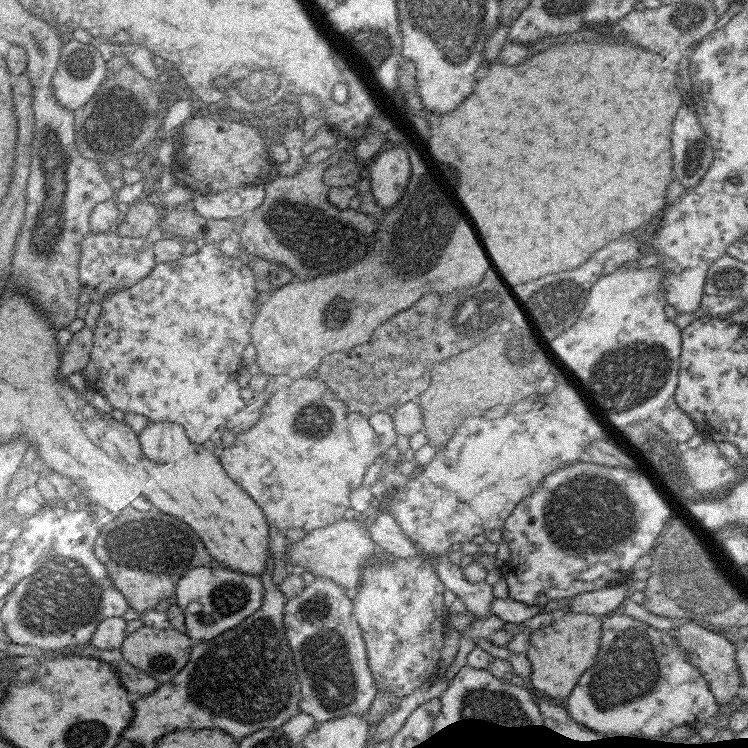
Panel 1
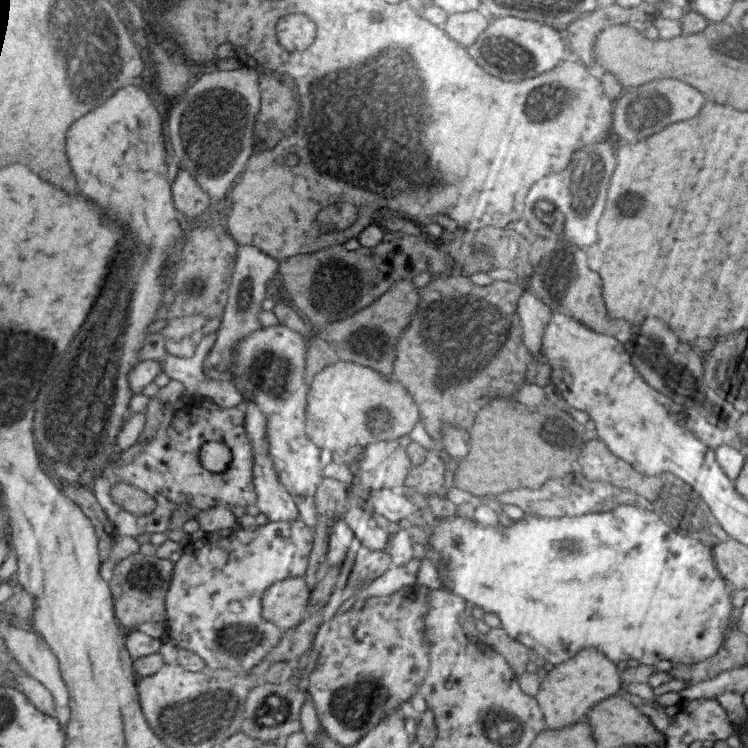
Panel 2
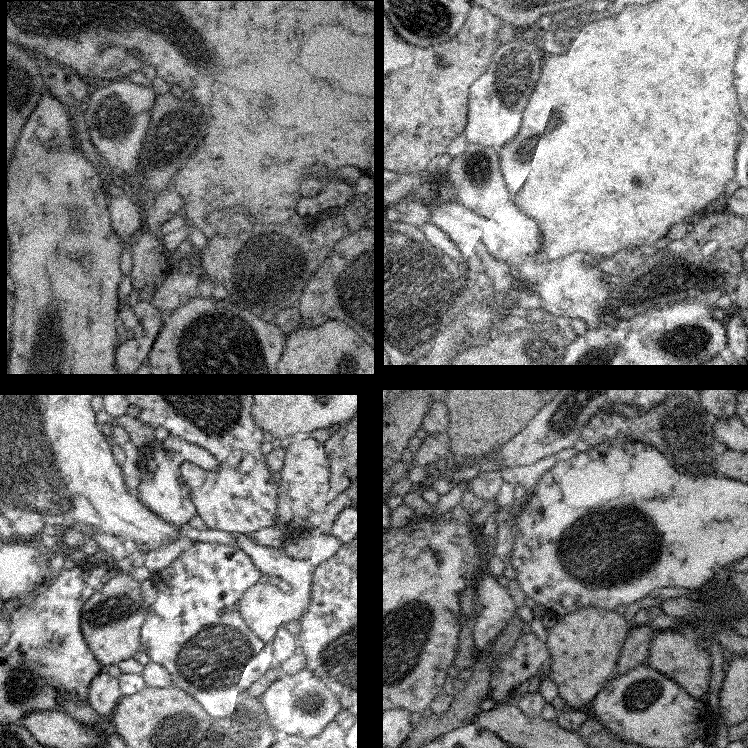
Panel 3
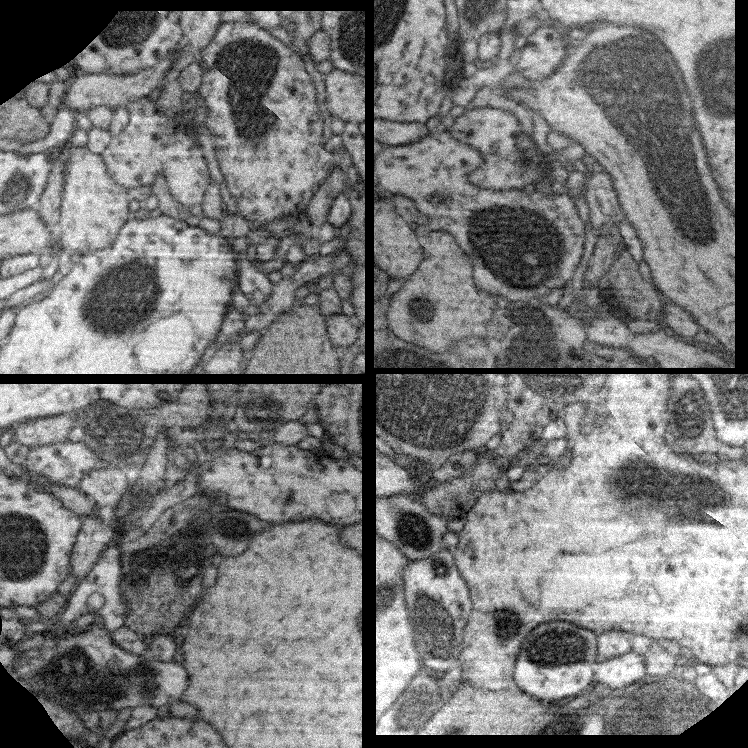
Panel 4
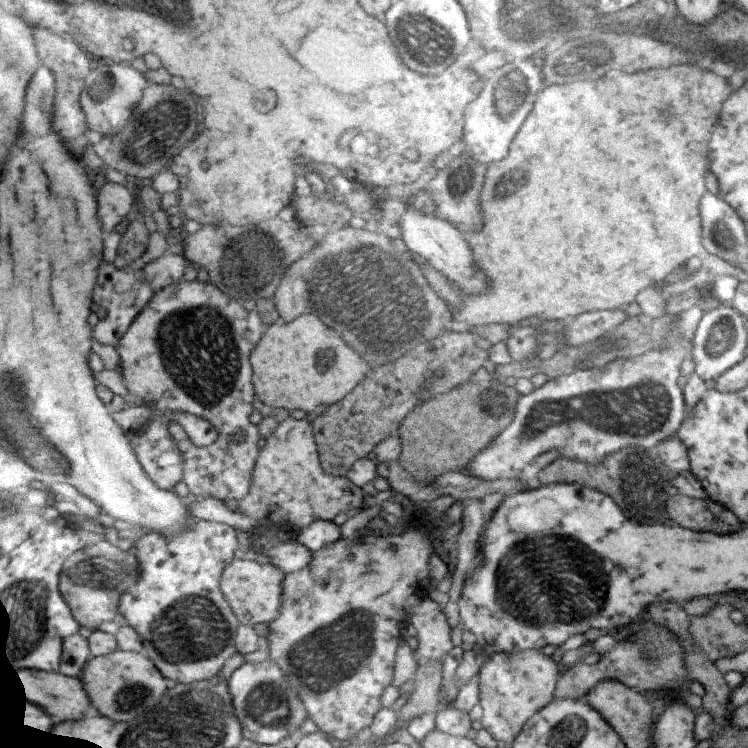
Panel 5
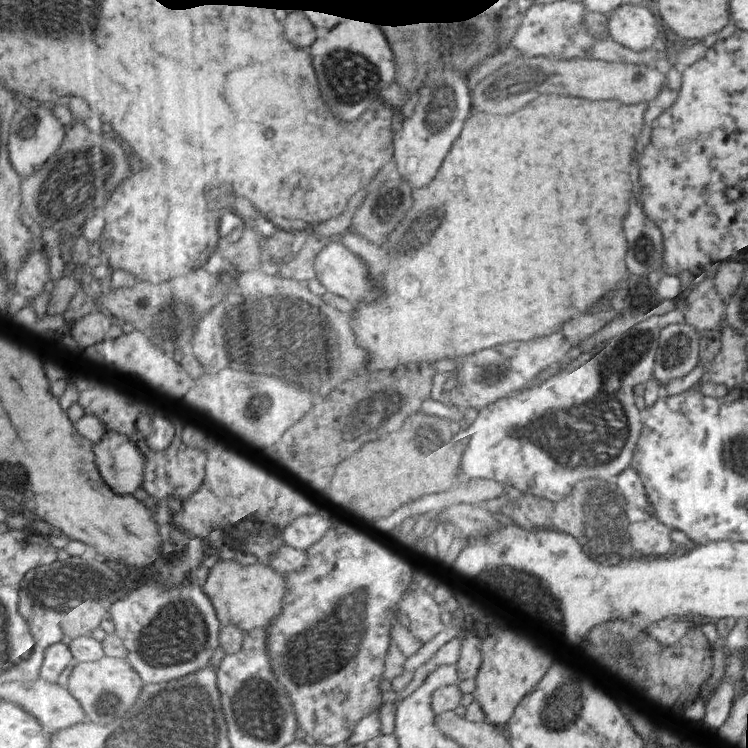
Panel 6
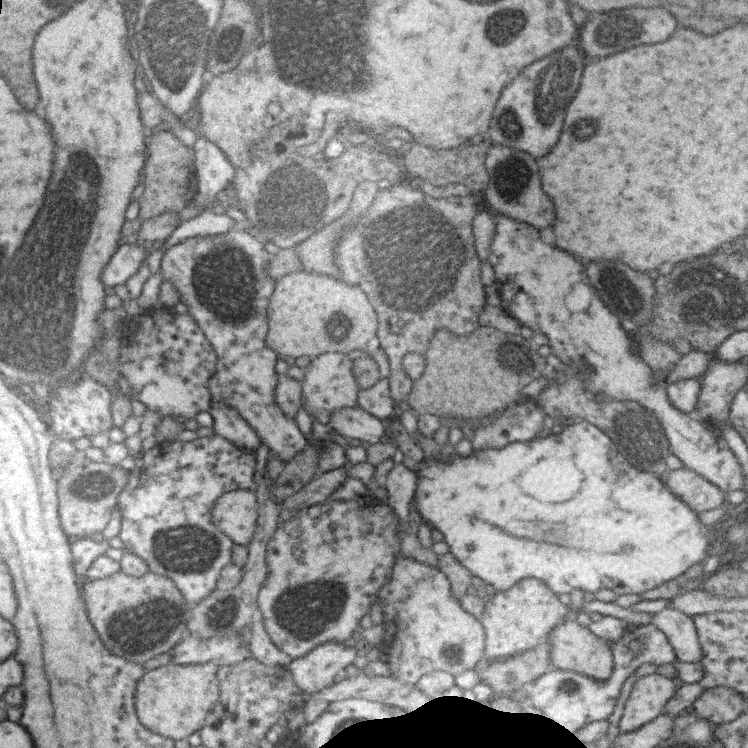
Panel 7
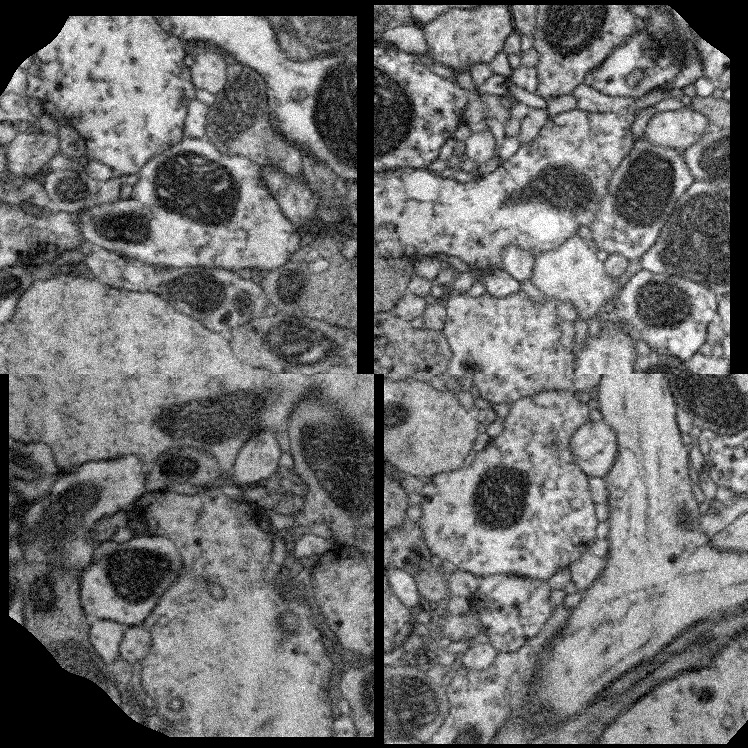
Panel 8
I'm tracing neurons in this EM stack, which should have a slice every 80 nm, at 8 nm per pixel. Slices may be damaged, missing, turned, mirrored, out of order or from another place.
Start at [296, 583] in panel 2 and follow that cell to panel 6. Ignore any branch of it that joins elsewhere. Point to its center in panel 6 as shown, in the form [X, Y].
[252, 597]

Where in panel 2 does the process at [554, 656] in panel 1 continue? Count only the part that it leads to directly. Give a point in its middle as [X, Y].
[570, 689]

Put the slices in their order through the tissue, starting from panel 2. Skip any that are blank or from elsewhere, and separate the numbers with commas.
2, 7, 4, 3, 5, 6, 8, 1

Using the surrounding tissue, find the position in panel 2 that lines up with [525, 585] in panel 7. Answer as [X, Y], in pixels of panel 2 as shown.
[579, 664]

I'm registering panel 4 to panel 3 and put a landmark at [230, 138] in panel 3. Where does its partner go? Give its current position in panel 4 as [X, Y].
[639, 434]

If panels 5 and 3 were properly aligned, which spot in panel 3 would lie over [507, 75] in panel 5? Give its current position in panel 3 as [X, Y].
[508, 48]

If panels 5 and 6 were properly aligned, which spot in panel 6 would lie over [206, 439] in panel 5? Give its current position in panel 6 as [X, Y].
[164, 442]

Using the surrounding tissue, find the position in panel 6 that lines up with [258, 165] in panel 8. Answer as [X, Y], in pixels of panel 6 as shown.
[554, 501]

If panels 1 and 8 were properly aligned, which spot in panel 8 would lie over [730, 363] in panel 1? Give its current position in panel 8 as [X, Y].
[122, 123]

